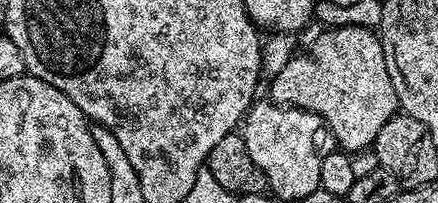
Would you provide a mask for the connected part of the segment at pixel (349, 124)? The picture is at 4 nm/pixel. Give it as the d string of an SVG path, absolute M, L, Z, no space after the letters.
M340 26L327 29L310 46L307 54L295 53L278 75L271 77L269 101L292 110L307 110L322 119L325 129L334 133L339 147L346 152L355 152L373 147L376 136L384 124L394 117L399 109L398 93L388 76L388 64L384 64L382 39L373 29L362 26Z

